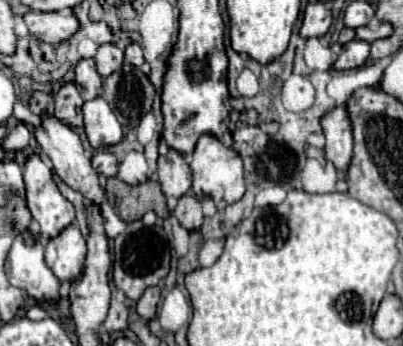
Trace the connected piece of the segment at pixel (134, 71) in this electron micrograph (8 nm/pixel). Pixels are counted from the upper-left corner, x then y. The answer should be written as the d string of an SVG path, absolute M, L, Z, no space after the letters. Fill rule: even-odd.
M124 61L118 71L106 77L102 99L106 99L112 113L124 127L136 127L142 115L152 109L154 87L138 67Z

